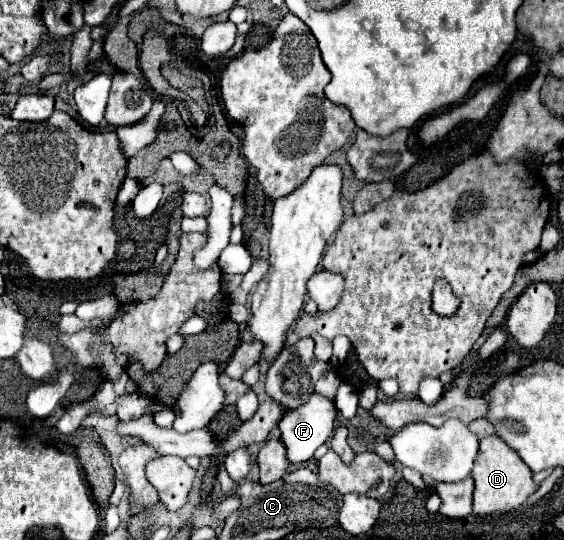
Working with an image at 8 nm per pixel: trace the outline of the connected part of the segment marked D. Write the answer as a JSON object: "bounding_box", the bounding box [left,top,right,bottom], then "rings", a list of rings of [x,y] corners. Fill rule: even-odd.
{"bounding_box":[471,436,539,514],"rings":[[[487,436],[479,442],[479,454],[475,458],[475,466],[471,472],[475,480],[475,494],[473,494],[473,512],[493,514],[493,512],[509,512],[519,508],[539,486],[533,482],[531,468],[521,460],[521,456],[507,446],[499,436]]]}

